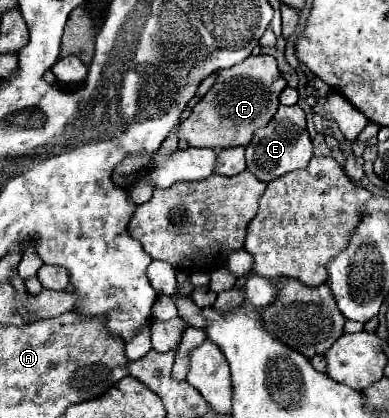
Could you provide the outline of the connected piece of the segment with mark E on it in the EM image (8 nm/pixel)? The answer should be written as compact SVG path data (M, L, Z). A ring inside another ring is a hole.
M297 104L279 106L269 124L259 128L259 132L255 132L251 144L247 146L245 158L247 158L247 170L251 170L263 182L271 182L287 172L307 168L311 158L311 138L307 134L305 112L301 110L301 106Z

